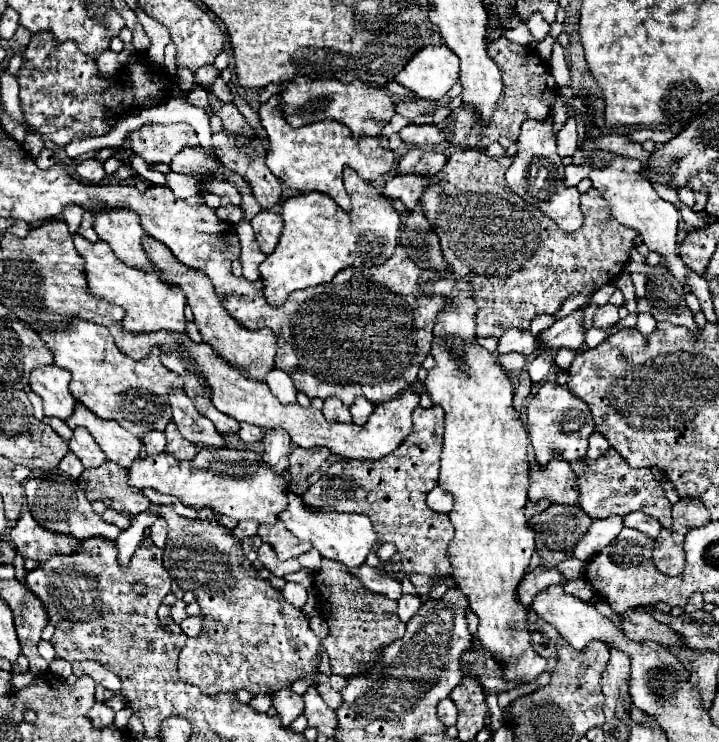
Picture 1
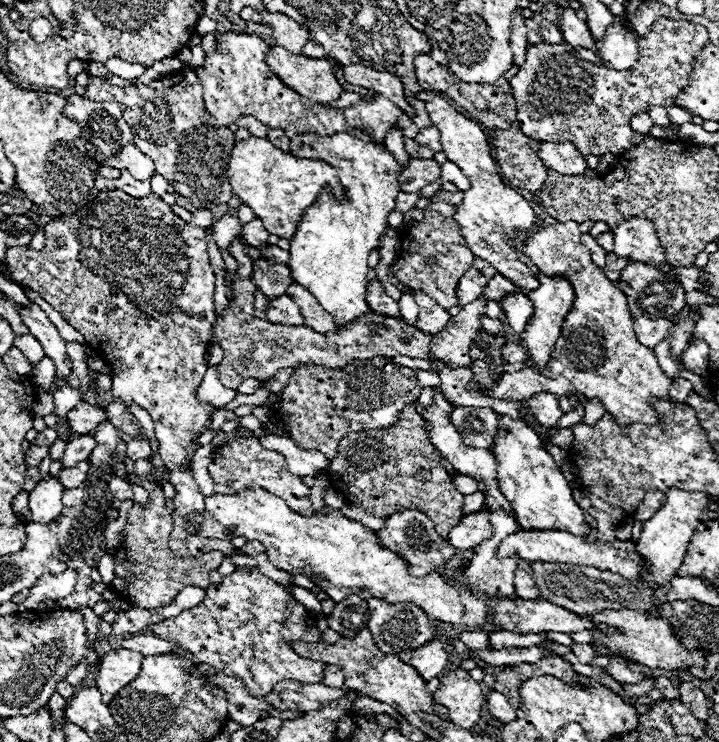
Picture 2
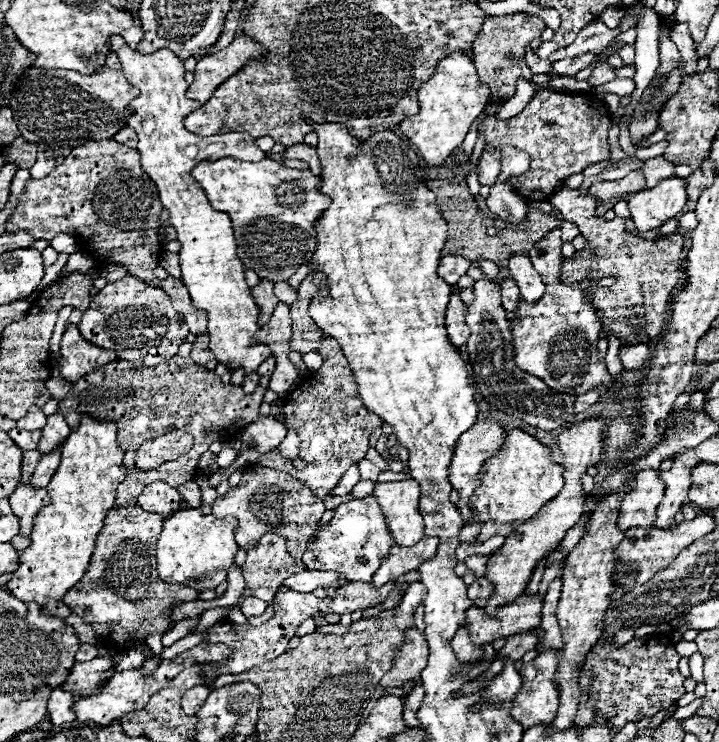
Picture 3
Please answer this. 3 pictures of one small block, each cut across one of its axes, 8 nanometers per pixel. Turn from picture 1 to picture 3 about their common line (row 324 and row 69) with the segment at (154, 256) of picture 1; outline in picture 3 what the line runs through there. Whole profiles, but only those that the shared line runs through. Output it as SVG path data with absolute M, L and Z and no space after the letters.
M236 36L232 44L222 48L216 54L208 54L198 60L194 82L188 88L186 96L198 102L208 102L212 92L238 70L242 70L250 60L264 60L266 50L254 50L250 36Z

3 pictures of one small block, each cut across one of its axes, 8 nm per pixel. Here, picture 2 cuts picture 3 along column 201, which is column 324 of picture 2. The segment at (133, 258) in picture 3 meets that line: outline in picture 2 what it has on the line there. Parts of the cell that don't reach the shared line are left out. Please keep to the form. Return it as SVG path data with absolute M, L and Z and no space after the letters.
M292 284L288 287L286 294L298 304L298 308L306 320L306 326L310 326L312 330L316 330L320 334L338 330L334 318L328 312L324 312L324 308L316 302L316 298L306 288L299 284Z

